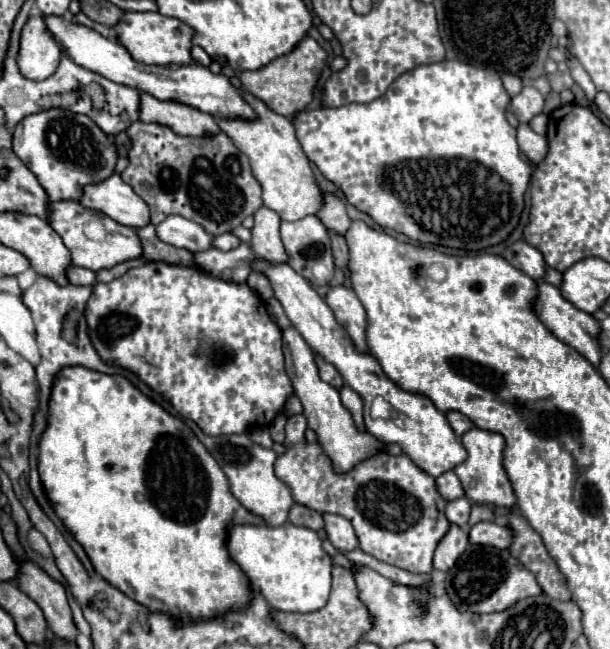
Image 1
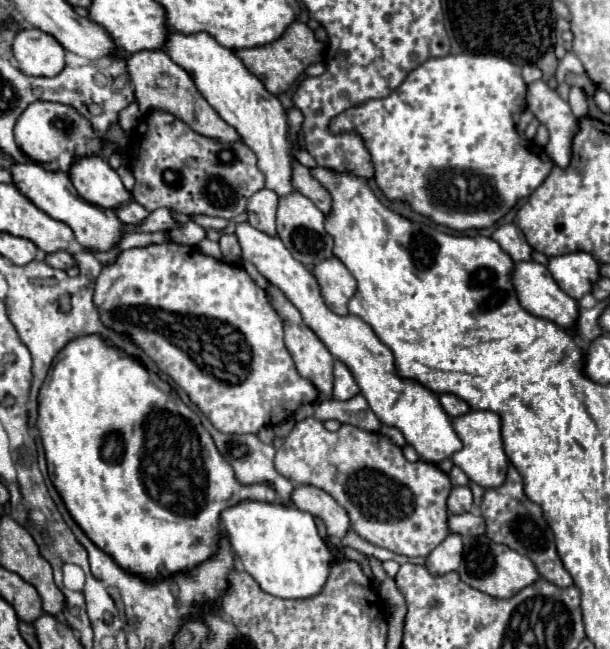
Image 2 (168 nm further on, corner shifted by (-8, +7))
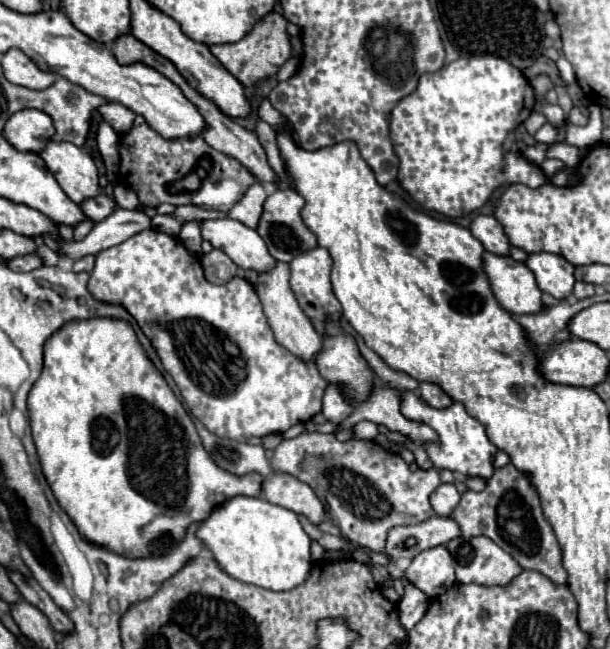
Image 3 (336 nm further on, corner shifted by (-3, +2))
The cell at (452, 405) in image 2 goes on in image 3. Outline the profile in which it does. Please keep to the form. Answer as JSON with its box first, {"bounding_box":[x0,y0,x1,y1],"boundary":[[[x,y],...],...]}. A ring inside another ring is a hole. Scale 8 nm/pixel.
{"bounding_box":[419,383,453,409],"boundary":[[[421,383],[419,391],[421,391],[419,395],[423,397],[423,401],[427,401],[427,405],[431,405],[431,407],[443,409],[443,407],[449,407],[453,403],[453,399],[435,383]]]}

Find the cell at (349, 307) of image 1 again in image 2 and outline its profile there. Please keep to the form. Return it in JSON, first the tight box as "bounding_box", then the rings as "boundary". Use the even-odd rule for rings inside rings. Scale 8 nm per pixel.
{"bounding_box":[314,256,356,316],"boundary":[[[332,256],[332,260],[324,260],[314,268],[314,276],[322,288],[322,296],[328,308],[340,316],[348,314],[348,302],[356,294],[356,278],[348,272],[348,268]]]}

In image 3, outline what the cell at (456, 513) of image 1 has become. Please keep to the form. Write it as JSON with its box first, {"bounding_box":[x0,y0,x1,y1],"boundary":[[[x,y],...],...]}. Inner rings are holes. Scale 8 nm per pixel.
{"bounding_box":[431,483,459,515],"boundary":[[[441,483],[433,493],[431,493],[431,505],[437,515],[451,515],[455,505],[459,503],[459,491],[455,489],[453,483]]]}

